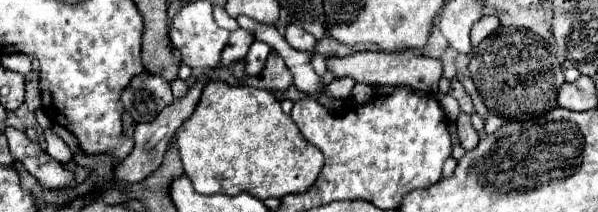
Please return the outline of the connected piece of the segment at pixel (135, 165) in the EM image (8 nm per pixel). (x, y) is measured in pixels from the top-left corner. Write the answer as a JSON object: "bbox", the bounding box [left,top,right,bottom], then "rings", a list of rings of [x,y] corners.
{"bbox":[114,78,206,186],"rings":[[[200,78],[194,86],[190,86],[188,94],[186,94],[182,100],[176,100],[174,104],[170,104],[168,108],[164,108],[164,110],[156,116],[156,120],[152,120],[152,122],[148,122],[148,124],[138,124],[138,126],[136,126],[136,130],[134,130],[134,140],[136,140],[134,150],[132,150],[132,152],[124,158],[124,162],[122,162],[120,166],[116,166],[116,170],[114,170],[114,182],[116,182],[116,186],[120,186],[120,180],[122,180],[122,184],[140,182],[140,180],[144,180],[148,174],[152,174],[154,170],[160,168],[160,164],[162,164],[162,160],[164,160],[164,152],[168,150],[168,144],[172,142],[176,130],[192,116],[196,104],[198,104],[198,100],[200,100],[200,92],[202,92],[204,84],[206,84],[206,82]]]}

